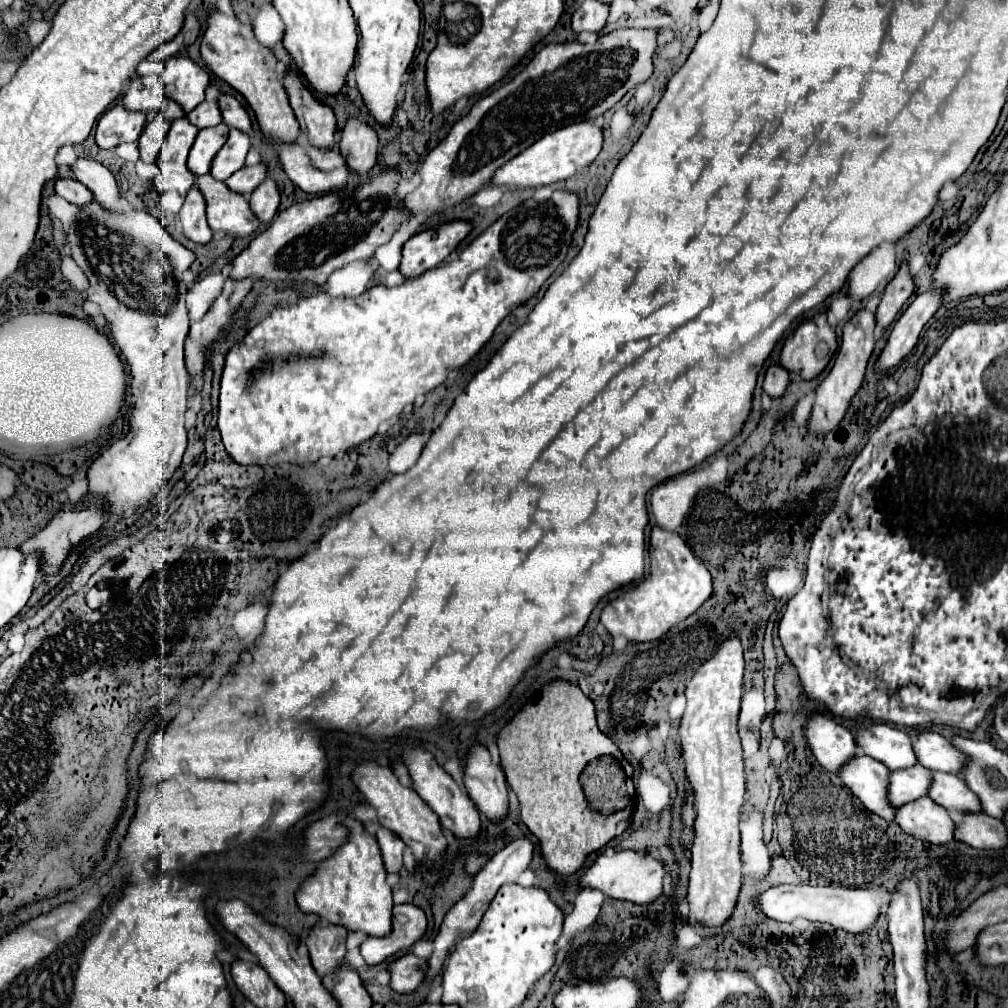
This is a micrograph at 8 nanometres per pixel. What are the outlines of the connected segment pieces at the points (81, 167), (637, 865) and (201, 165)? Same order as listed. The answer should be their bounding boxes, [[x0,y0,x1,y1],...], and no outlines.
[[72,158,124,214],[580,850,668,904],[188,122,230,176]]

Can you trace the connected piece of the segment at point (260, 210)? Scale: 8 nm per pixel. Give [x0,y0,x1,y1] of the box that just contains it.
[250,180,280,224]

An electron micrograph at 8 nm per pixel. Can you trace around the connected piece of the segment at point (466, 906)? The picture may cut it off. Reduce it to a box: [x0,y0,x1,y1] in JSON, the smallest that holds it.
[424,840,534,984]

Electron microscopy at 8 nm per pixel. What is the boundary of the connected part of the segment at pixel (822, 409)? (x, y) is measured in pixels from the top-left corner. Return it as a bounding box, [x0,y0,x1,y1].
[808,310,876,438]

